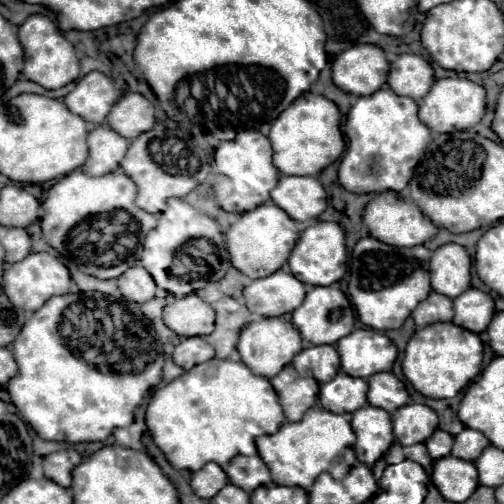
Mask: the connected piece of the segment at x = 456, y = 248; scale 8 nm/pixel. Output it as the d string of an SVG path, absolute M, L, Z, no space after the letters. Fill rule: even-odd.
M444 244L430 260L432 288L438 294L456 298L470 288L470 256L460 244Z

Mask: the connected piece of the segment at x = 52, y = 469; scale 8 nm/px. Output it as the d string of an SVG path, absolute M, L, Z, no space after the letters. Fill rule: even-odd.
M60 450L42 458L44 476L56 484L68 488L72 484L72 468L82 462L82 456L76 450Z

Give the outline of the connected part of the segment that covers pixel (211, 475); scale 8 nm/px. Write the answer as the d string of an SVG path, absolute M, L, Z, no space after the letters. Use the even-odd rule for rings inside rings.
M208 462L204 468L194 472L190 480L190 486L196 492L196 496L206 500L216 496L216 492L220 492L220 488L224 488L226 484L228 484L228 476L216 462Z

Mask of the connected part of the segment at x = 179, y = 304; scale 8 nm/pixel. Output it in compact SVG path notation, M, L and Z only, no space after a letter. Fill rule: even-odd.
M188 294L164 308L164 324L178 336L208 336L214 332L214 310L196 294Z

